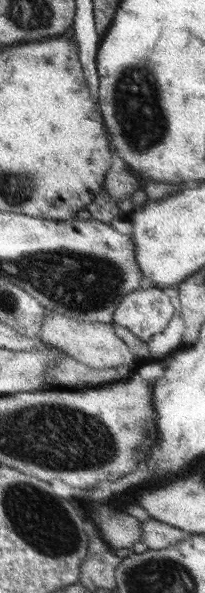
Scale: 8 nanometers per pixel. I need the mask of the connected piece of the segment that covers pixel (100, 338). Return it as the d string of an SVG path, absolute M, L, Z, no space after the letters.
M50 312L42 318L39 336L44 343L53 345L64 354L96 369L117 368L119 365L138 365L136 356L132 355L126 343L119 339L112 324L77 321L76 318L64 314Z

